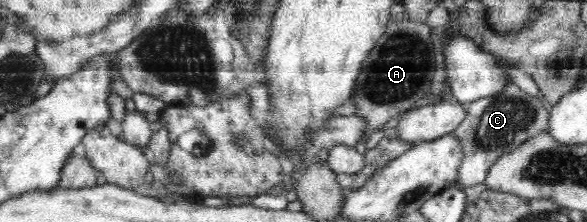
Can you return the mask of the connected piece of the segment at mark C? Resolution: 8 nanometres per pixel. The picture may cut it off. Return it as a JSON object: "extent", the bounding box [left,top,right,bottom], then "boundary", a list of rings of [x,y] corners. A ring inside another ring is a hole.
{"extent":[453,81,550,188],"boundary":[[[512,81],[507,83],[503,92],[479,98],[465,106],[466,118],[453,132],[461,140],[463,148],[463,159],[457,170],[456,182],[456,186],[460,188],[485,184],[486,174],[499,156],[512,152],[528,139],[548,129],[550,109],[545,108],[540,100],[520,90]]]}

